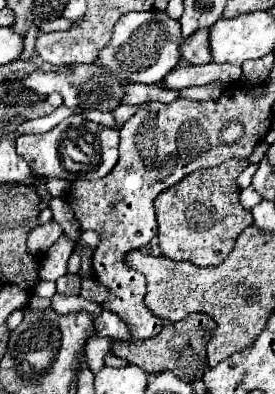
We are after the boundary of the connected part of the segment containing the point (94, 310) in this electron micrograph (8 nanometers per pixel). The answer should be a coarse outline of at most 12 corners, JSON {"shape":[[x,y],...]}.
{"shape":[[56,292],[52,310],[88,312],[96,316],[102,306],[84,300],[82,296],[66,296]]}

